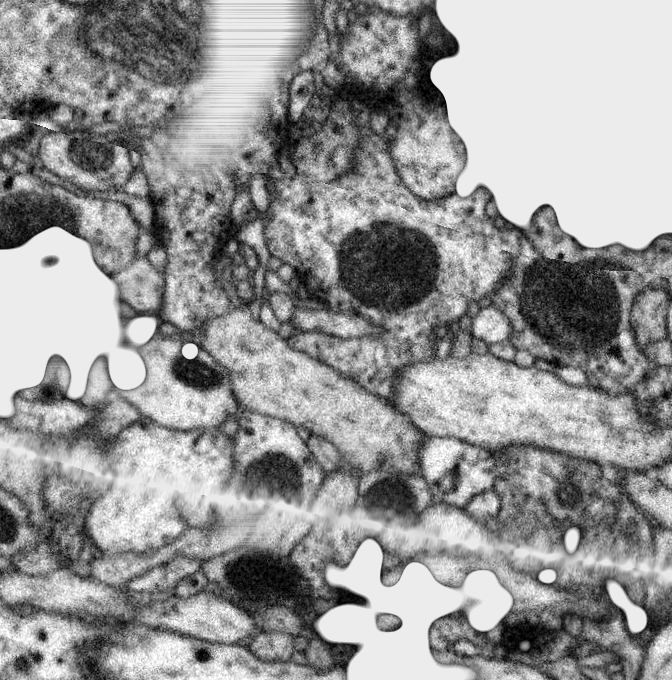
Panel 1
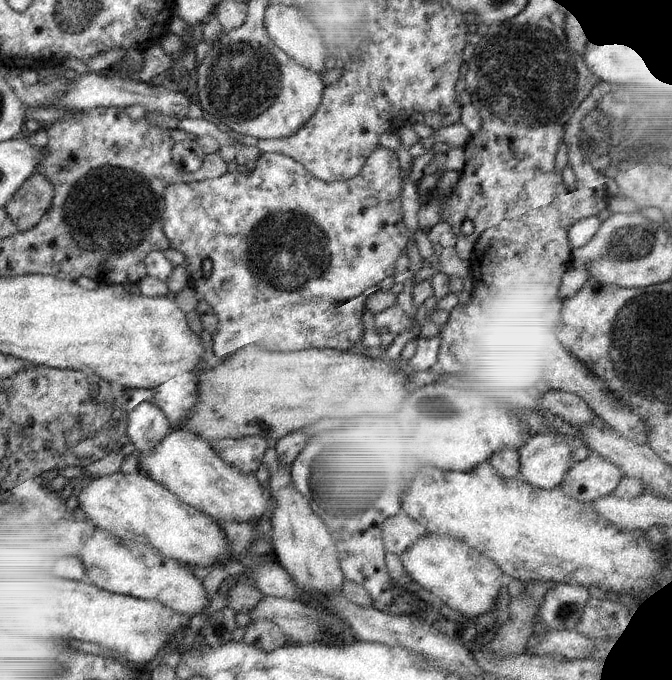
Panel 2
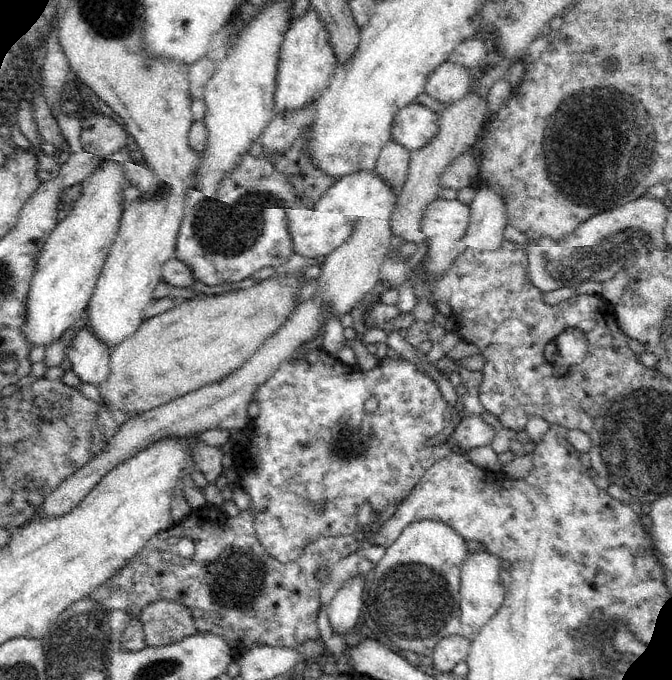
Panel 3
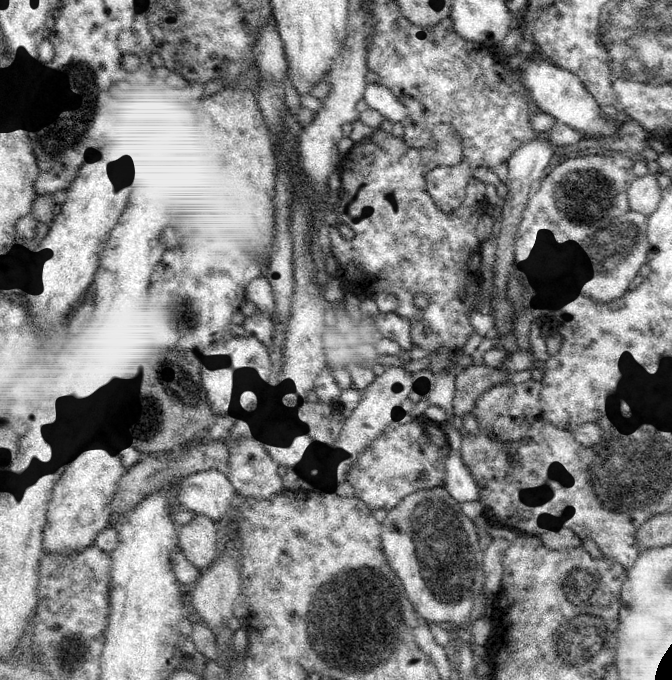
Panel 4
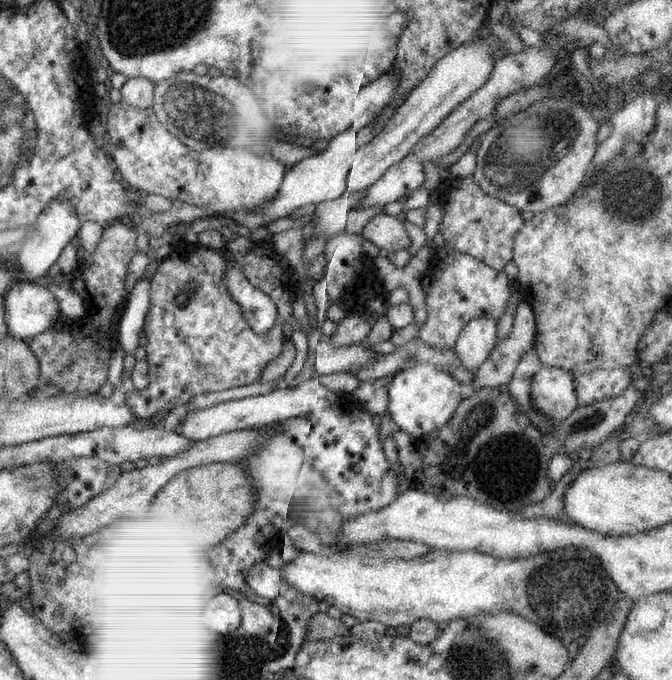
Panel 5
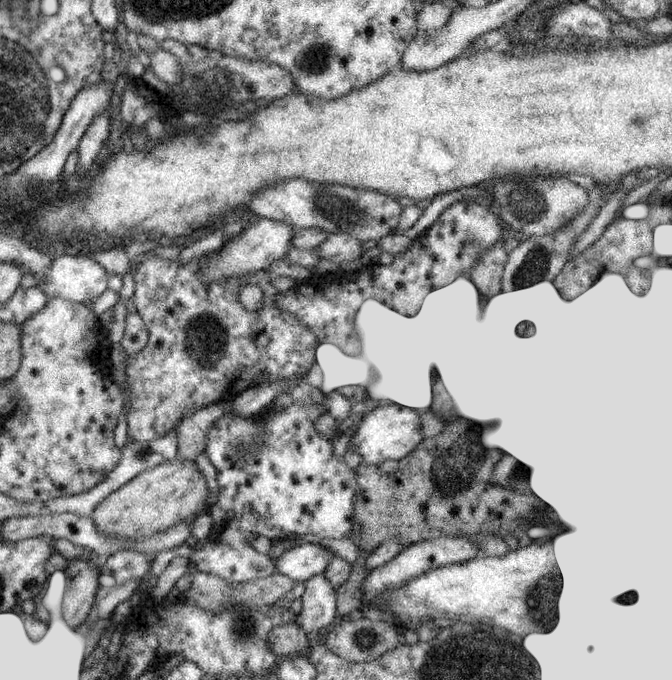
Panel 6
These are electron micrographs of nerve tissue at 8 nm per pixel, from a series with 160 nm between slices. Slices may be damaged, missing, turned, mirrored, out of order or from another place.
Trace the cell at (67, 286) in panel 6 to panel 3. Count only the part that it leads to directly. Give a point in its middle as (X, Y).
(204, 658)

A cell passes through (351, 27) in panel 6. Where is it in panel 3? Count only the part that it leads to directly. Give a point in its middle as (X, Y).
(573, 548)

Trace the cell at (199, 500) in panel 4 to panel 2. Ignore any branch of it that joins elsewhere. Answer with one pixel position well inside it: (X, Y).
(545, 459)

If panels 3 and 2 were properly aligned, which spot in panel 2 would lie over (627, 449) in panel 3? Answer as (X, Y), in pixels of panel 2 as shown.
(505, 80)

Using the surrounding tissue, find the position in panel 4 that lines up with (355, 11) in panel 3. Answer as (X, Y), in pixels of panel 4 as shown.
(91, 537)

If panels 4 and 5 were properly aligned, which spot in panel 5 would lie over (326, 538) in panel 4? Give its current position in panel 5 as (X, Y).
(561, 252)

